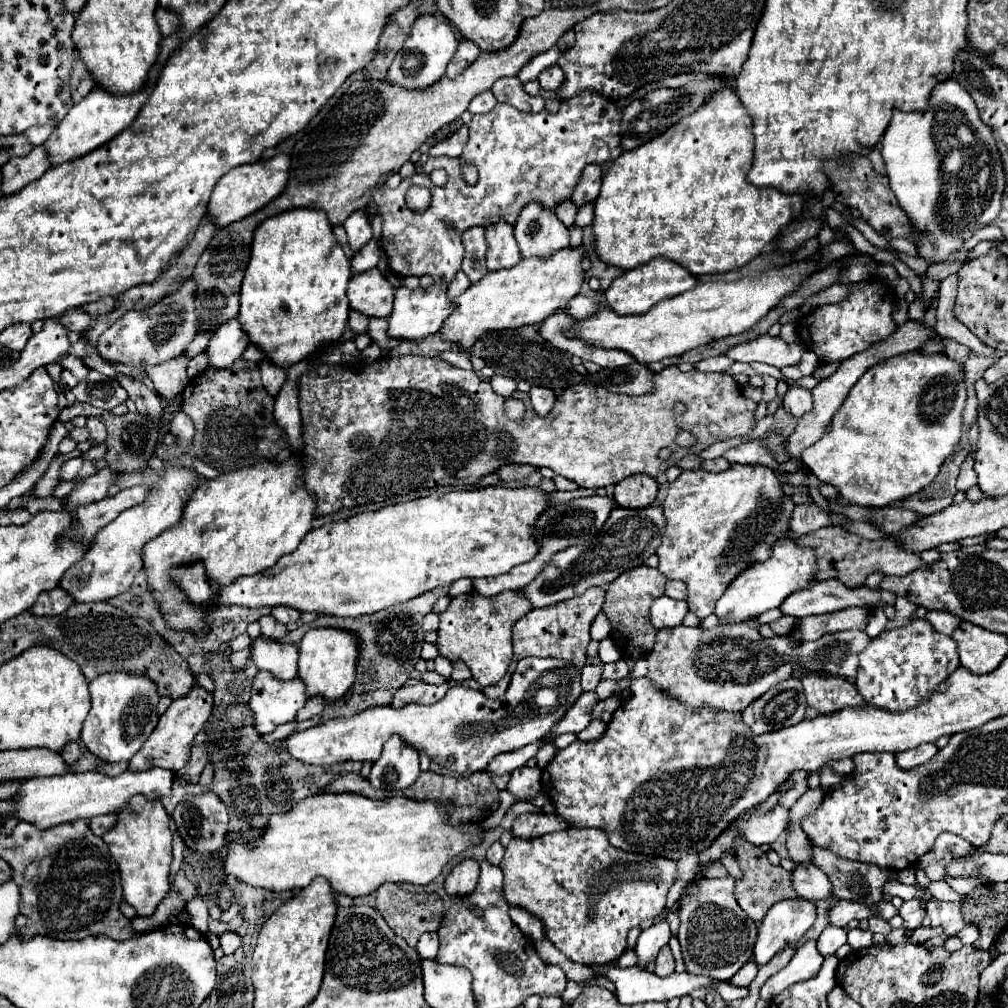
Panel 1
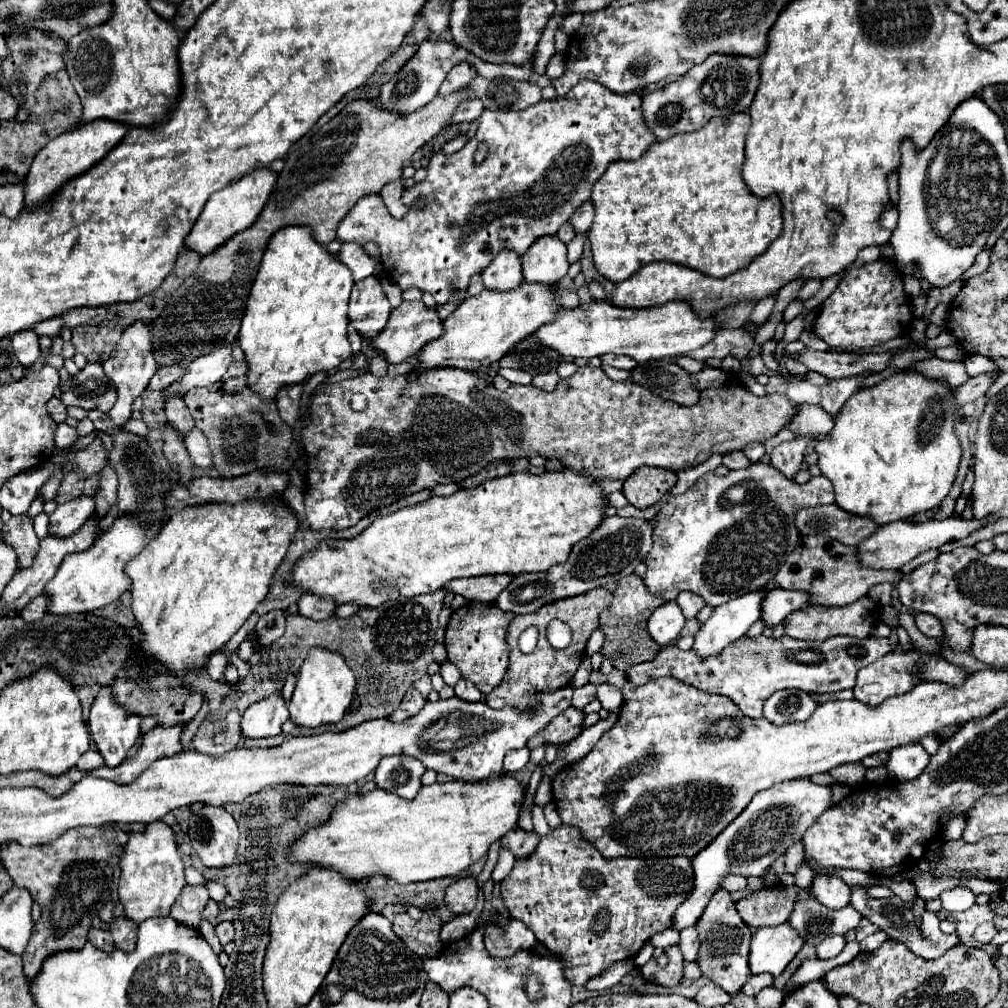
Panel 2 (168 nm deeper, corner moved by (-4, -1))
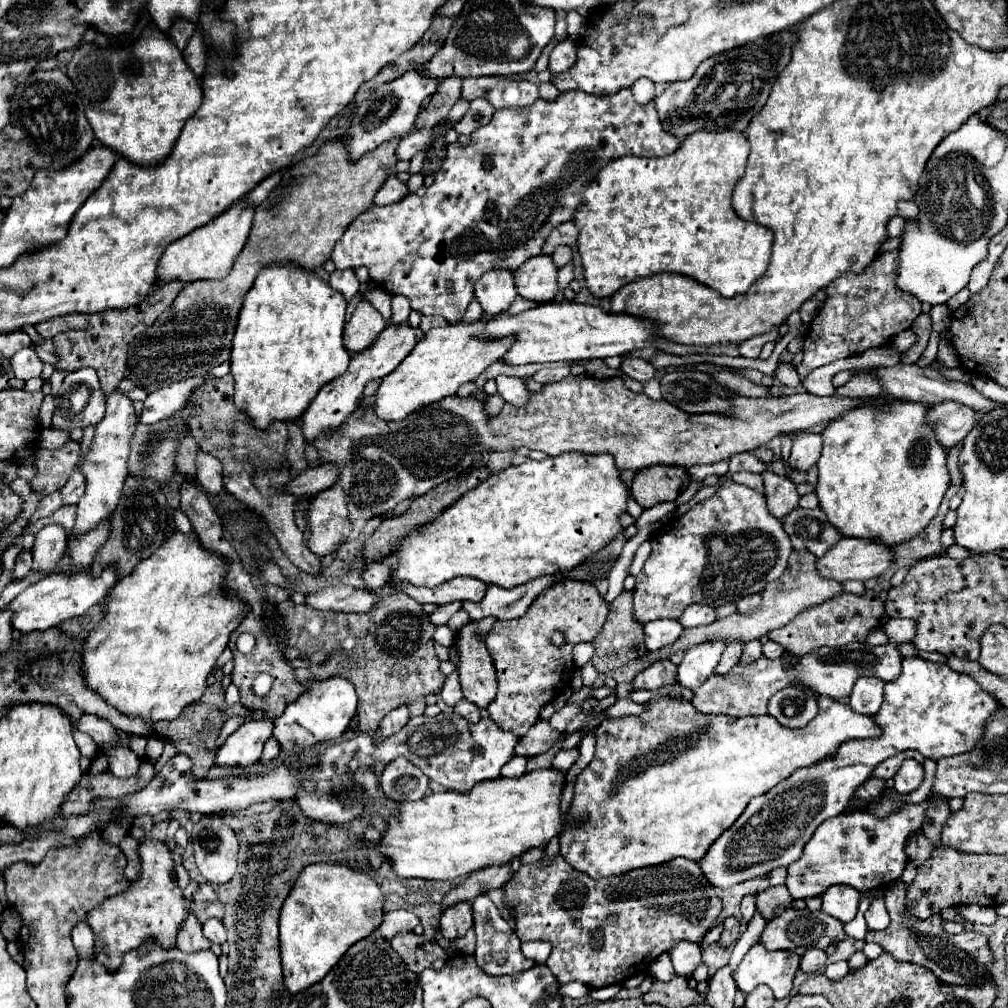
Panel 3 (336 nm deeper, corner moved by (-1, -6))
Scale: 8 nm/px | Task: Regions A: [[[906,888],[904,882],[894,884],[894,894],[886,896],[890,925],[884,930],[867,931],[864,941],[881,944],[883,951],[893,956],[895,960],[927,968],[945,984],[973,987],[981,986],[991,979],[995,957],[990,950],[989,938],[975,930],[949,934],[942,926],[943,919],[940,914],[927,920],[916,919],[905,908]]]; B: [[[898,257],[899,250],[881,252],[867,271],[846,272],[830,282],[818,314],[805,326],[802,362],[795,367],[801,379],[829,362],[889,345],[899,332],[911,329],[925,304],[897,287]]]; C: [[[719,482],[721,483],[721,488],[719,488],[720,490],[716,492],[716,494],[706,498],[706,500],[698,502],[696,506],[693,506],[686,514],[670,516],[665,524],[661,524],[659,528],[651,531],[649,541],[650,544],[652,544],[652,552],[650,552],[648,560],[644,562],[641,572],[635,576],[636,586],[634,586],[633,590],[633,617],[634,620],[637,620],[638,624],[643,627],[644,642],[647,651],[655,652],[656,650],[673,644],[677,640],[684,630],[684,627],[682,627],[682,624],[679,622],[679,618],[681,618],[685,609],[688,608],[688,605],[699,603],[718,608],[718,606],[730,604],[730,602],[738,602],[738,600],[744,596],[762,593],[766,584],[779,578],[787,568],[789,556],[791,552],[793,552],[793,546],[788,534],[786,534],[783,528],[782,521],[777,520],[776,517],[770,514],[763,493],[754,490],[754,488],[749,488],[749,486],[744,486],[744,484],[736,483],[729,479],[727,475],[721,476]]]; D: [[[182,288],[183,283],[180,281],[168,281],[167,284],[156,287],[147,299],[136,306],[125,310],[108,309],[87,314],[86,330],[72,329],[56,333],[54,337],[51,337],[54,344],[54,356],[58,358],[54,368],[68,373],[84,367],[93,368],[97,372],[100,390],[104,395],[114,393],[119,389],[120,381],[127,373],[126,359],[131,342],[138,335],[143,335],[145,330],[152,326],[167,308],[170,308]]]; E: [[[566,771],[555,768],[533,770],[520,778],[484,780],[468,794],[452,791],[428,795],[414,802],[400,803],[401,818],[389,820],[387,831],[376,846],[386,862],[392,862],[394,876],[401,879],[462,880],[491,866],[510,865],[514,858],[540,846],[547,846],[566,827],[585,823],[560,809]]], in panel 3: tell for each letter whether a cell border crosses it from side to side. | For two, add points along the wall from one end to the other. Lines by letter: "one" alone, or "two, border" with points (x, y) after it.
A: one
B: one
C: two, border (678, 620), (669, 617), (652, 619), (642, 626)
D: one
E: one

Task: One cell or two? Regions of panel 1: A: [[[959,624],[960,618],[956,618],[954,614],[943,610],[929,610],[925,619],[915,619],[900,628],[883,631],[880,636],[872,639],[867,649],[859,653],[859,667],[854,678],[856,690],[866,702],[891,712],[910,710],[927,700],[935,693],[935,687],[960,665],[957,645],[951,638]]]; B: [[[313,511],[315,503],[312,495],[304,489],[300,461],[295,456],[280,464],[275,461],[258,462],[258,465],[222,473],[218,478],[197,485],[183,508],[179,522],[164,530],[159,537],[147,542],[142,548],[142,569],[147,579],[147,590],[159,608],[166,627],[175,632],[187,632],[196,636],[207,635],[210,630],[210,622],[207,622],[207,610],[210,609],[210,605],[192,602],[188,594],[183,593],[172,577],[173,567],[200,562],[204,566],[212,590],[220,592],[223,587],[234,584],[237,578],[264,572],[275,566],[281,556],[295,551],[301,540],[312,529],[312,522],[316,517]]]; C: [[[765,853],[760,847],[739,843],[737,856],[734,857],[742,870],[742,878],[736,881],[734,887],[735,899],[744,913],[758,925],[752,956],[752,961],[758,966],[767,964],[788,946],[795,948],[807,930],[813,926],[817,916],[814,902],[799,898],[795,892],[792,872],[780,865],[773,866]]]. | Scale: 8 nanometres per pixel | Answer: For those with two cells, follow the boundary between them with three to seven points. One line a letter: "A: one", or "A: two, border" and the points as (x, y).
A: two, border (926, 618), (927, 622), (937, 632), (950, 636)
B: one
C: two, border (798, 897), (777, 901), (766, 912), (759, 925)

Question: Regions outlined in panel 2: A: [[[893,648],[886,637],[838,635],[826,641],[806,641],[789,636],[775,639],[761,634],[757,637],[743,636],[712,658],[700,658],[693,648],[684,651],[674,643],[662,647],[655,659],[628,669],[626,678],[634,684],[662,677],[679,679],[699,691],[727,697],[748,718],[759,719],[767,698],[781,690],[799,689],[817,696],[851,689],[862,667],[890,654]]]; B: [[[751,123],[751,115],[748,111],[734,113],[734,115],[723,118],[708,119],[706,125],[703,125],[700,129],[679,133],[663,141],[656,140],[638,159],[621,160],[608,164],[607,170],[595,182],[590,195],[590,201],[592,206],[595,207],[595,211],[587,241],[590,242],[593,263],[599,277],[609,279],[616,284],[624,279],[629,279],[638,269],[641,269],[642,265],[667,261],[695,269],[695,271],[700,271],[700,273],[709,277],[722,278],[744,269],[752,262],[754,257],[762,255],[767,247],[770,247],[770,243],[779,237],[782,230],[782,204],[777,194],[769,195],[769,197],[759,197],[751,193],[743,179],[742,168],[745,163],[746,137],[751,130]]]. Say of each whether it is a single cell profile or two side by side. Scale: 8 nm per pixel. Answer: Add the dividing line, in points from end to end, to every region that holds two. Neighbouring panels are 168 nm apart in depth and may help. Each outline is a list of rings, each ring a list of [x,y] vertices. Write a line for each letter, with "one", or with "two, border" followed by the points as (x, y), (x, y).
A: one
B: one

